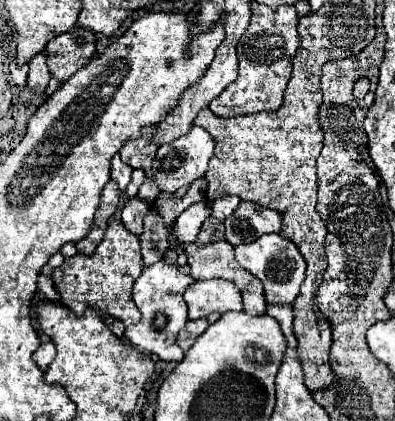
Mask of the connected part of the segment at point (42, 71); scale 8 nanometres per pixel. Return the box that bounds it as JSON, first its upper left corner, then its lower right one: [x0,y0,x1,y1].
[28,53,50,93]

